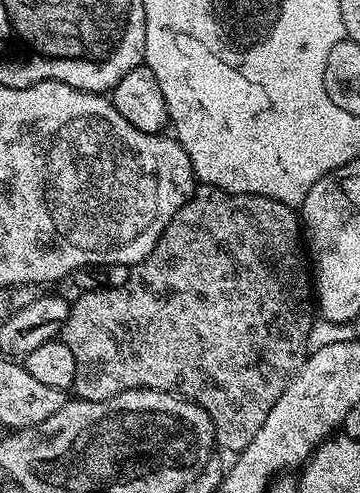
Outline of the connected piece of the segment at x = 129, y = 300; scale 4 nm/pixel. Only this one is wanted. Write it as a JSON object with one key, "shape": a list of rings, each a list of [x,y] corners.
{"shape":[[[199,184],[195,188],[192,196],[180,207],[180,211],[176,211],[176,215],[172,215],[168,227],[164,227],[156,247],[152,247],[152,251],[147,257],[131,268],[128,280],[125,283],[120,283],[120,287],[112,287],[111,289],[93,289],[87,293],[79,292],[77,296],[78,298],[72,301],[70,314],[67,317],[67,321],[63,323],[60,334],[60,340],[64,342],[68,347],[68,351],[72,351],[72,356],[76,358],[77,396],[84,401],[107,401],[124,391],[132,391],[133,389],[159,389],[165,393],[177,393],[178,396],[187,397],[189,401],[197,403],[208,414],[214,424],[214,440],[217,448],[219,450],[227,449],[230,455],[241,453],[244,447],[248,447],[248,443],[252,443],[252,439],[256,439],[256,431],[260,431],[260,427],[264,427],[264,419],[268,419],[268,411],[272,411],[272,406],[275,405],[276,399],[280,399],[280,395],[284,395],[284,387],[288,387],[288,383],[292,383],[292,379],[298,374],[304,362],[306,362],[309,332],[312,331],[316,320],[316,305],[312,300],[312,277],[308,272],[307,258],[304,256],[304,233],[300,228],[299,214],[291,206],[279,201],[273,201],[270,197],[253,197],[250,193],[226,193],[224,190],[216,188],[215,185]]]}

